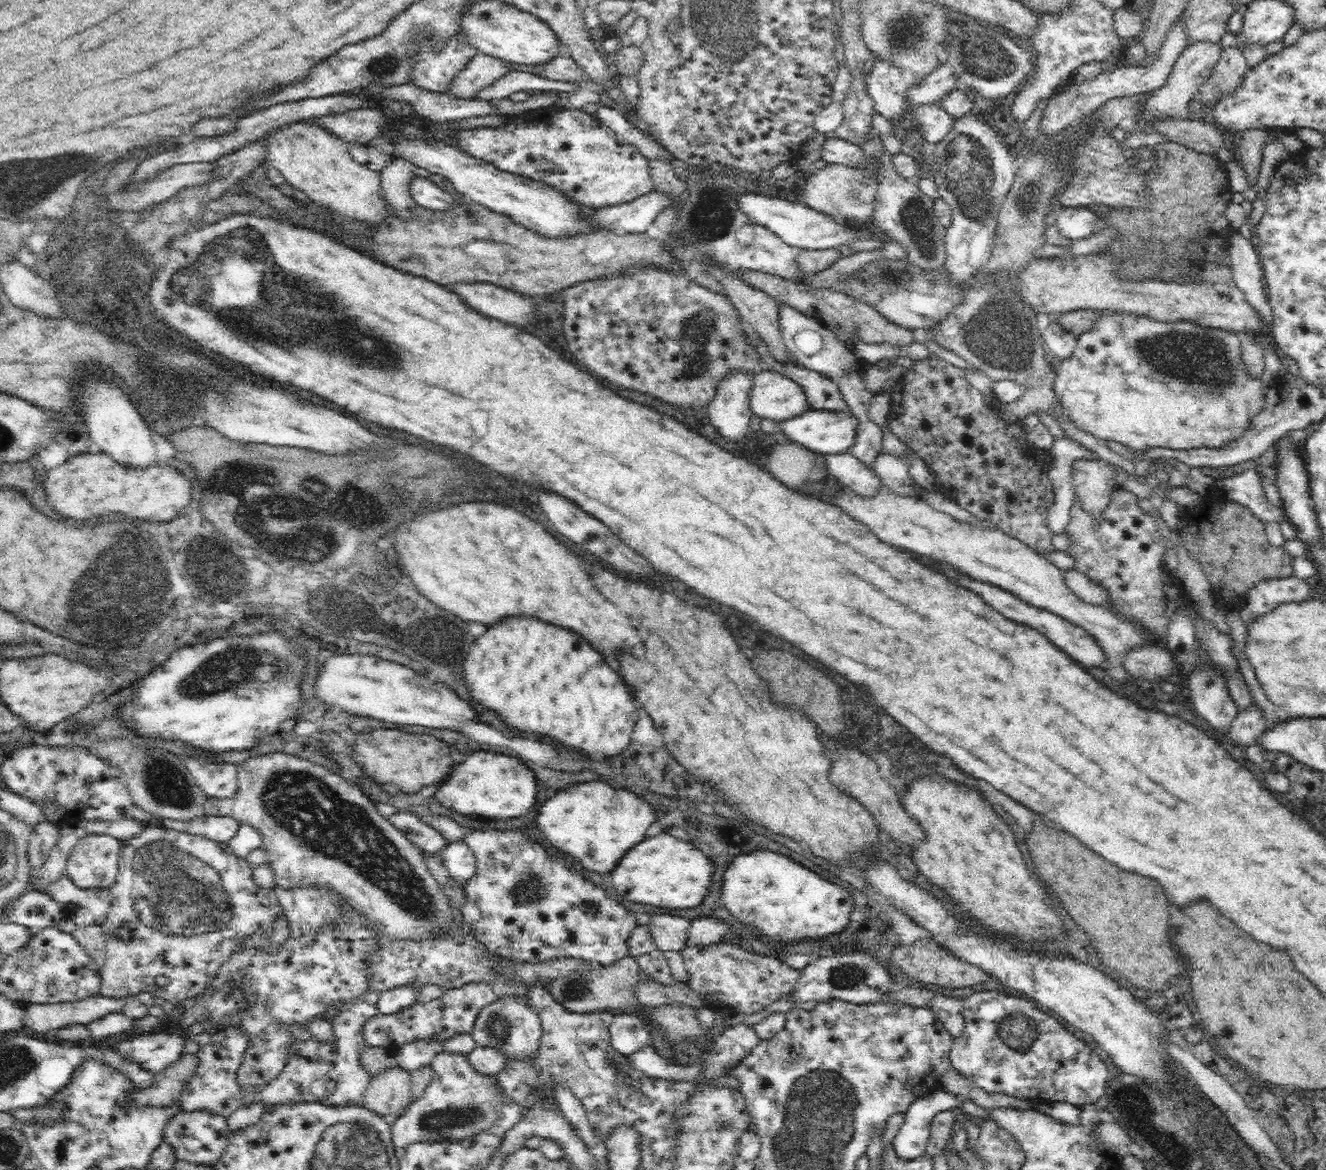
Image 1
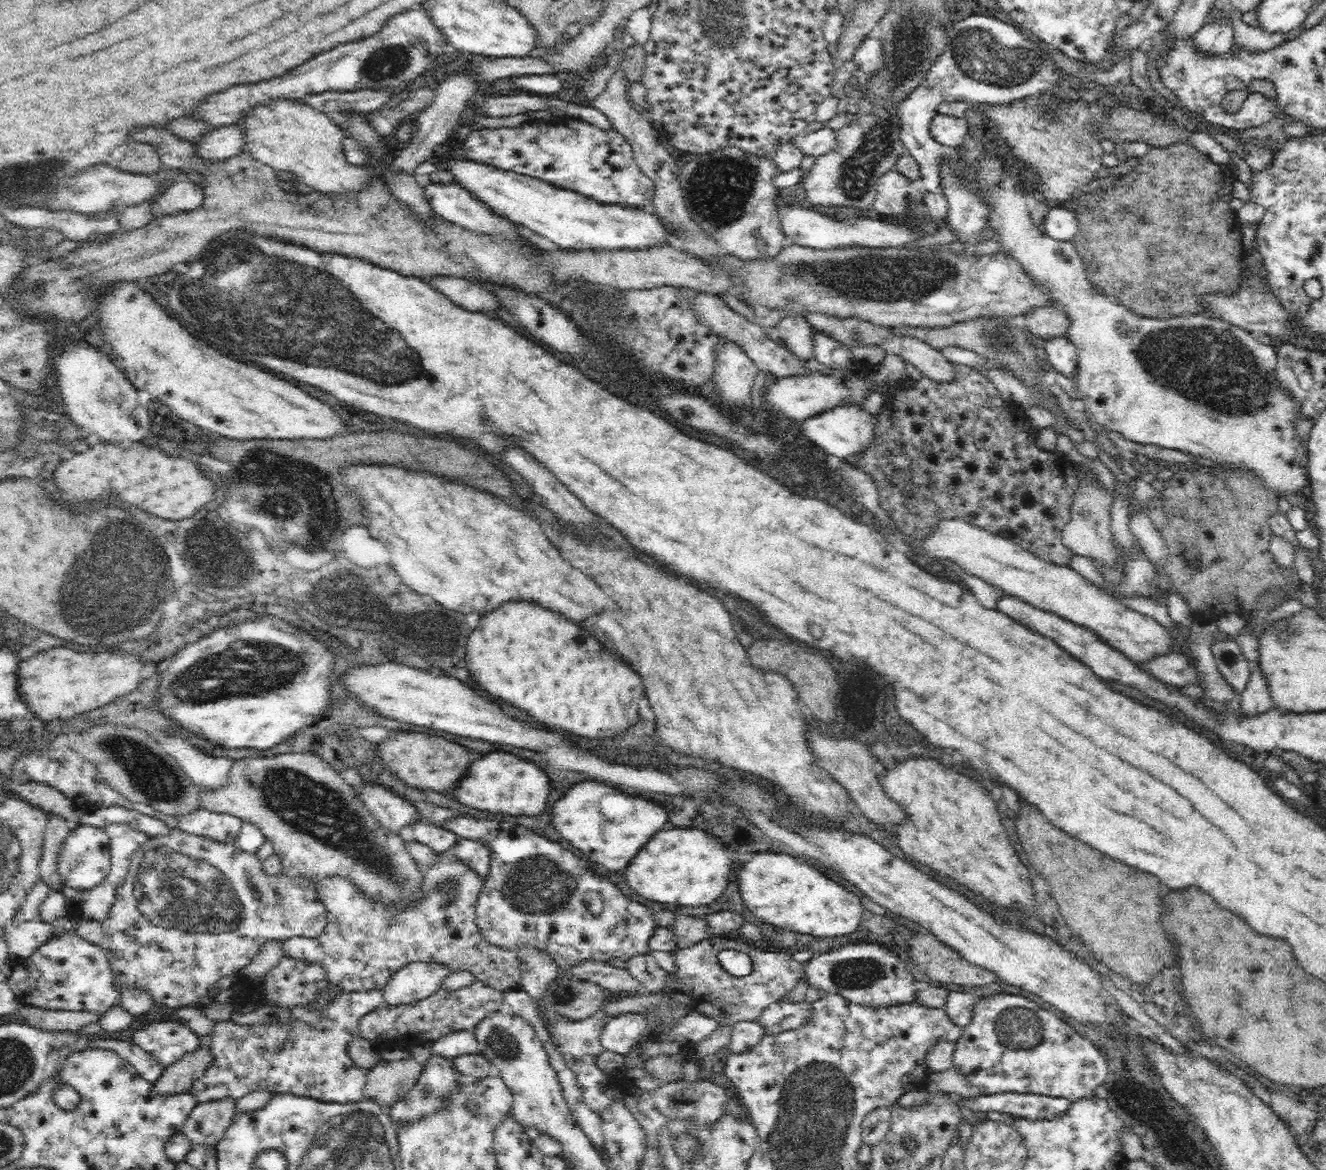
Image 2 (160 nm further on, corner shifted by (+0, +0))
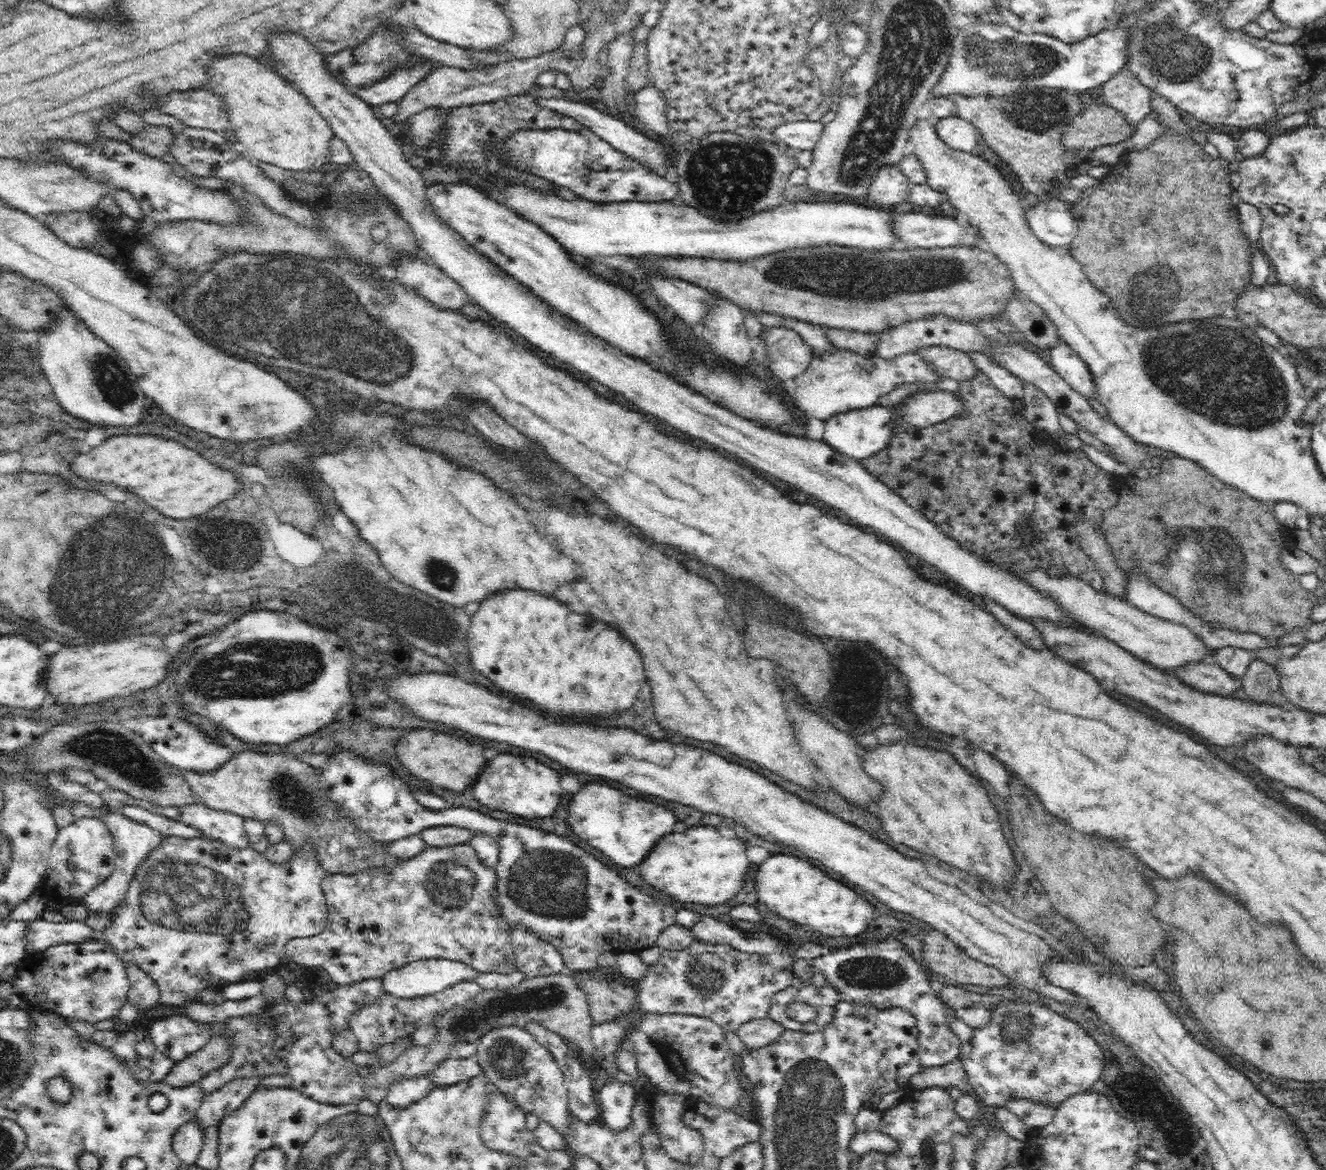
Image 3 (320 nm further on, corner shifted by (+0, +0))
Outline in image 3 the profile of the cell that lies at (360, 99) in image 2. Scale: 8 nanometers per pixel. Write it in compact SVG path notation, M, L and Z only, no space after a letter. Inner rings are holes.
M418 60L415 64L408 69L400 69L397 70L392 76L388 77L386 80L382 82L376 83L372 86L367 86L363 88L356 88L356 93L352 95L356 95L358 99L364 101L364 104L368 105L368 107L374 109L375 106L382 106L382 104L386 104L387 102L393 102L396 104L405 94L407 90L410 90L411 86L414 86L419 80L425 77L425 75L430 72L432 68L427 66L429 61Z

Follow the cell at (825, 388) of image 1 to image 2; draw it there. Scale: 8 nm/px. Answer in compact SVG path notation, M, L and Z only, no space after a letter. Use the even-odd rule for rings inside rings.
M702 293L696 294L695 306L698 306L700 315L703 315L708 324L715 327L715 331L722 336L726 344L732 343L740 347L756 365L756 368L765 372L766 375L772 374L777 378L808 378L808 376L812 376L812 370L809 370L806 361L794 356L780 342L774 342L769 336L769 332L765 331L765 327L759 325L758 321L749 322L746 320L746 316L731 310L722 298L719 298L716 294L710 296Z

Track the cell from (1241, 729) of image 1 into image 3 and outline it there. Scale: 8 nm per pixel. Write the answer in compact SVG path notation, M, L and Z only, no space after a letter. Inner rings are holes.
M1252 659L1246 674L1241 678L1241 686L1244 694L1249 696L1252 703L1262 704L1272 700L1273 695L1277 695L1279 691L1278 677L1272 663L1265 662L1260 659Z

